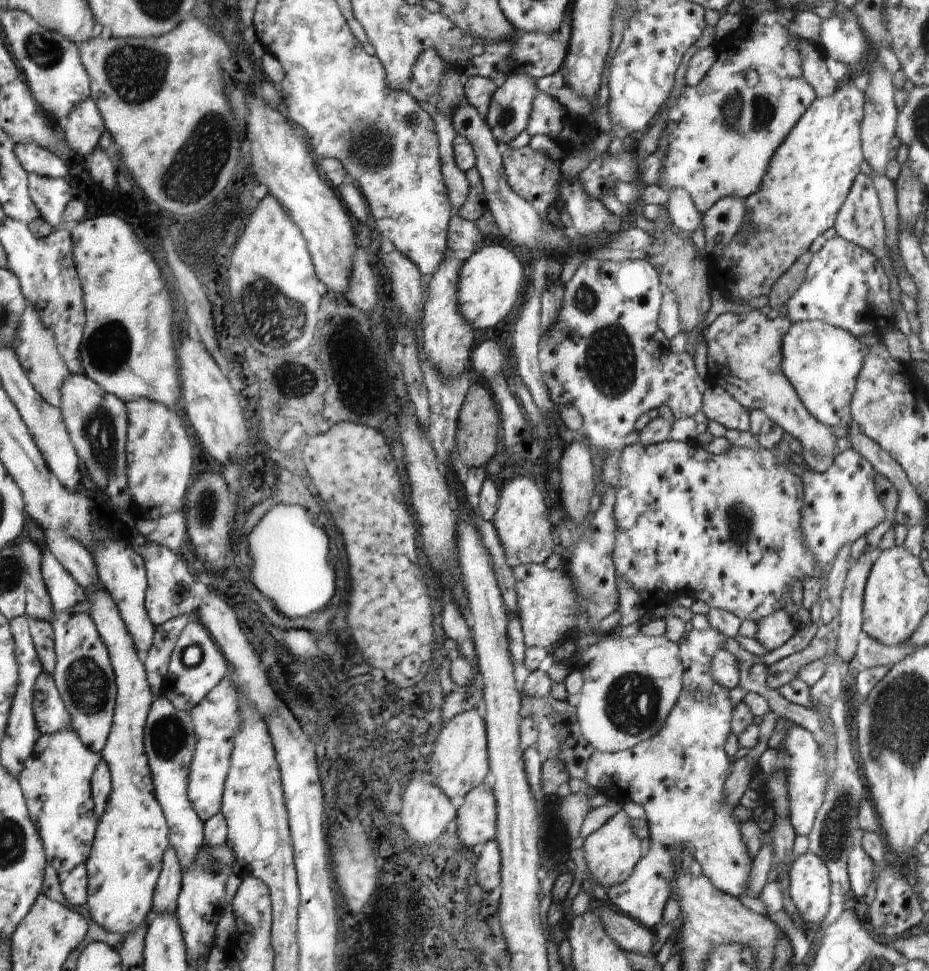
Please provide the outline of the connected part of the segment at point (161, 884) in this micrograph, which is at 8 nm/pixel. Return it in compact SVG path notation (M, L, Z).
M168 847L163 854L162 868L154 889L152 915L175 912L182 872L176 851Z

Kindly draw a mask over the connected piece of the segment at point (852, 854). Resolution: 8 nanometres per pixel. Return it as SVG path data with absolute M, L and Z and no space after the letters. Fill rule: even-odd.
M854 846L849 850L847 871L850 879L851 896L856 898L864 896L870 882L875 880L875 872L871 857L864 852L861 846Z

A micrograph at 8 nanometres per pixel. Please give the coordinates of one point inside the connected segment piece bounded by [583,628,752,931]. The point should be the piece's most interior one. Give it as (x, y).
(677, 776)

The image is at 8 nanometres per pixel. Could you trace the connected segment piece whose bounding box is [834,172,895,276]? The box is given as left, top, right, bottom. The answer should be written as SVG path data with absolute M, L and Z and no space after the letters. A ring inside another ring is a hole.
M858 173L855 176L854 182L848 191L846 200L840 210L838 211L834 230L839 237L842 237L848 242L864 247L870 251L878 260L880 264L886 268L886 272L892 276L895 275L892 260L890 259L890 252L886 248L884 220L882 212L880 211L880 200L876 190L872 184L871 175Z

